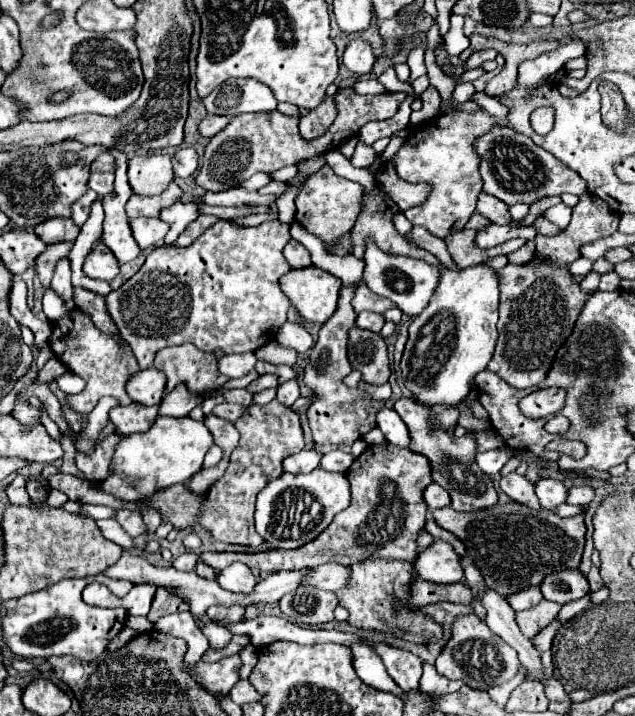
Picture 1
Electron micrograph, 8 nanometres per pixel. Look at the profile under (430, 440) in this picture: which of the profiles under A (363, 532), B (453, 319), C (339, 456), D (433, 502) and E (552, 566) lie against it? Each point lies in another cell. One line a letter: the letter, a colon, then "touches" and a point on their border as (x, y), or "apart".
A: touches (427, 460)
B: touches (433, 405)
C: apart
D: touches (445, 490)
E: touches (473, 510)

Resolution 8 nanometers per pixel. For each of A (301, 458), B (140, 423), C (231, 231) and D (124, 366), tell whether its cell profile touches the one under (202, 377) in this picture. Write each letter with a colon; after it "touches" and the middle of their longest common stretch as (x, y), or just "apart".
A: apart
B: apart
C: touches (180, 344)
D: apart

